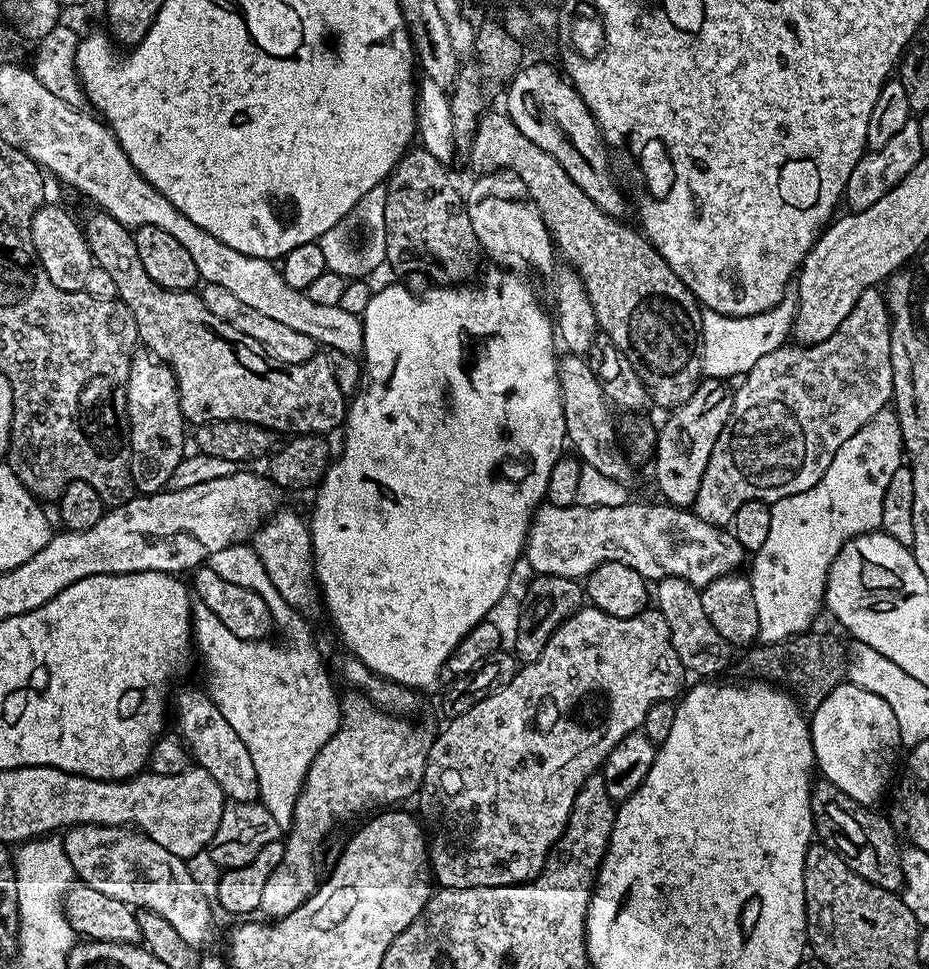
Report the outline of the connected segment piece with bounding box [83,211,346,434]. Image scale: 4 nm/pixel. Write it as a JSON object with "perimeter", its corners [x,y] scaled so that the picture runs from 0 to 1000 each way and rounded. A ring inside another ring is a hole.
{"perimeter":[[[104,218],[102,222],[96,225],[95,231],[89,232],[102,276],[118,283],[126,307],[138,317],[140,324],[144,324],[150,354],[184,378],[189,388],[194,422],[203,439],[256,432],[280,438],[297,448],[354,448],[371,437],[372,411],[368,402],[364,402],[364,394],[360,394],[360,382],[352,366],[338,366],[324,376],[300,376],[281,355],[273,353],[273,349],[265,349],[260,341],[252,341],[248,332],[239,332],[239,328],[231,326],[210,300],[188,301],[170,295],[170,291],[166,291],[166,287],[161,287],[153,276],[145,243],[114,220]]]}

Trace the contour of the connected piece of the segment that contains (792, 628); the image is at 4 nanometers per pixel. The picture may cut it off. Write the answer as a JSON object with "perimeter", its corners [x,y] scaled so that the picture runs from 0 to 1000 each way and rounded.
{"perimeter":[[[959,420],[952,421],[919,452],[902,460],[889,489],[872,506],[830,517],[825,560],[808,575],[807,598],[816,628],[814,660],[818,665],[862,656],[877,645],[878,635],[888,626],[887,609],[898,576],[913,557],[948,544],[955,502],[974,471],[964,426]]]}

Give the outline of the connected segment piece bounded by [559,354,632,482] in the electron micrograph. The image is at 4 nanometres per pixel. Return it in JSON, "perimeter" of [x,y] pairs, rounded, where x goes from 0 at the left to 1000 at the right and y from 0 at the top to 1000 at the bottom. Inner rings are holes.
{"perimeter":[[[607,365],[602,368],[603,406],[609,431],[607,448],[615,465],[632,482],[647,486],[654,493],[672,497],[680,487],[679,481],[676,480],[677,472],[670,461],[668,451],[667,454],[663,451],[663,438],[659,434],[660,422],[650,409],[643,381],[631,373],[633,372],[628,366]]]}

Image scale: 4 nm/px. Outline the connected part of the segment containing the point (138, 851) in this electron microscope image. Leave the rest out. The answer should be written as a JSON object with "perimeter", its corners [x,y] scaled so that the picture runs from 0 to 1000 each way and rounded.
{"perimeter":[[[79,850],[68,860],[67,870],[71,877],[71,885],[75,885],[75,894],[84,905],[85,911],[95,912],[109,923],[118,923],[118,927],[127,927],[127,931],[136,931],[143,938],[165,940],[172,944],[191,960],[197,971],[208,975],[212,980],[228,970],[228,937],[223,925],[220,925],[209,907],[205,906],[199,888],[183,881],[183,877],[170,873],[155,860],[141,853],[124,854],[109,850]]]}

